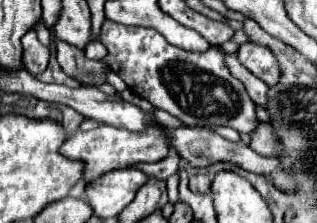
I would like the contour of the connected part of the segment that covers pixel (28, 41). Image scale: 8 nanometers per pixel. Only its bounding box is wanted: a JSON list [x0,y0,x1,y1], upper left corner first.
[21,31,49,75]

